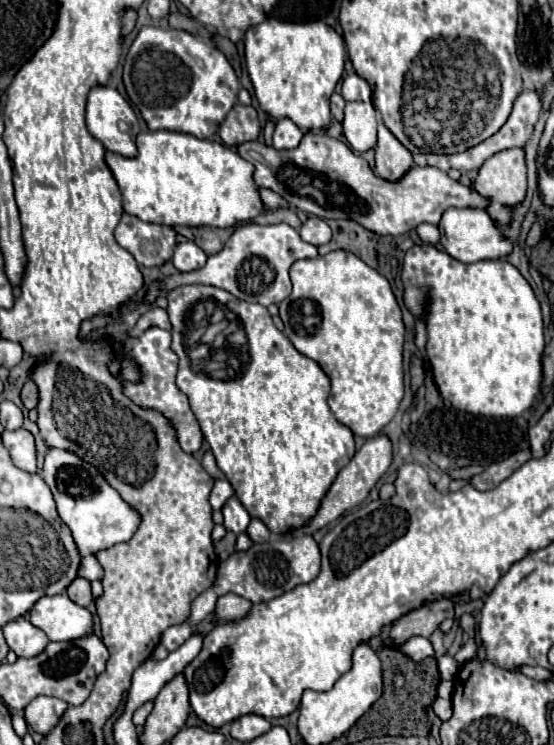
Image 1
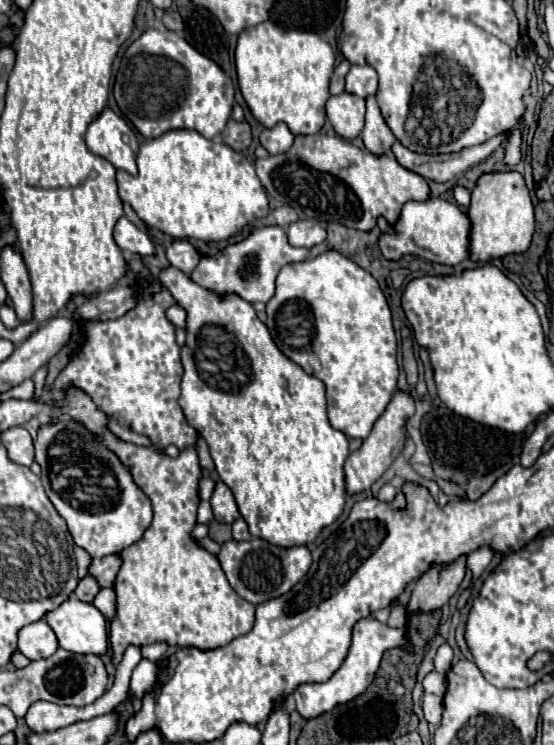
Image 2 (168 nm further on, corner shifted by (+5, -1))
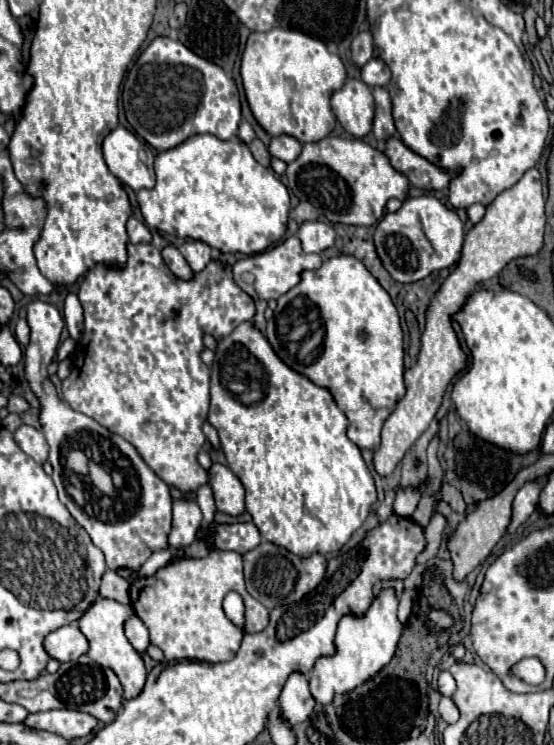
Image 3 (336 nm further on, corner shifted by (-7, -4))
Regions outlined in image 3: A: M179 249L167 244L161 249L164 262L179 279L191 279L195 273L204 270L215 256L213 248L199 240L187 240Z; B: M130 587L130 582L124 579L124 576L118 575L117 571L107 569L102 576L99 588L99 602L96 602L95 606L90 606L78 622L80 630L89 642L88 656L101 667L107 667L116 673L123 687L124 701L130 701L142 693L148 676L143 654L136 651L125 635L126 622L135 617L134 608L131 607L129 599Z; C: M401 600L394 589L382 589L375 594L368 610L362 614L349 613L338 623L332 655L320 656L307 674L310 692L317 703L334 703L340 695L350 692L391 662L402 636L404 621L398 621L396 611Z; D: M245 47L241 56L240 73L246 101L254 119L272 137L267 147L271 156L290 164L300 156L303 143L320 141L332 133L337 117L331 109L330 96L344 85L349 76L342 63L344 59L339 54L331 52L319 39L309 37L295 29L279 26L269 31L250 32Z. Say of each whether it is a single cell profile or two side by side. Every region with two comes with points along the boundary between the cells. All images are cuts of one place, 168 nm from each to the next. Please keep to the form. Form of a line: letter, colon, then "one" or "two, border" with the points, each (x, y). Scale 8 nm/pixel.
A: two, border (179, 249), (179, 252), (194, 274)
B: two, border (100, 598), (113, 598), (119, 602), (129, 604)
C: one
D: two, border (272, 137), (279, 134), (289, 134), (302, 144)

